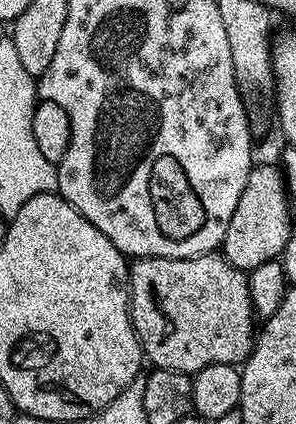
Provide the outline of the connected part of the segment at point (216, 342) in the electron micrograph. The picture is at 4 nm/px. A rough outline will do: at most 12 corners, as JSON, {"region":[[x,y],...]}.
{"region":[[216,252],[133,259],[147,363],[243,365],[247,275]]}

